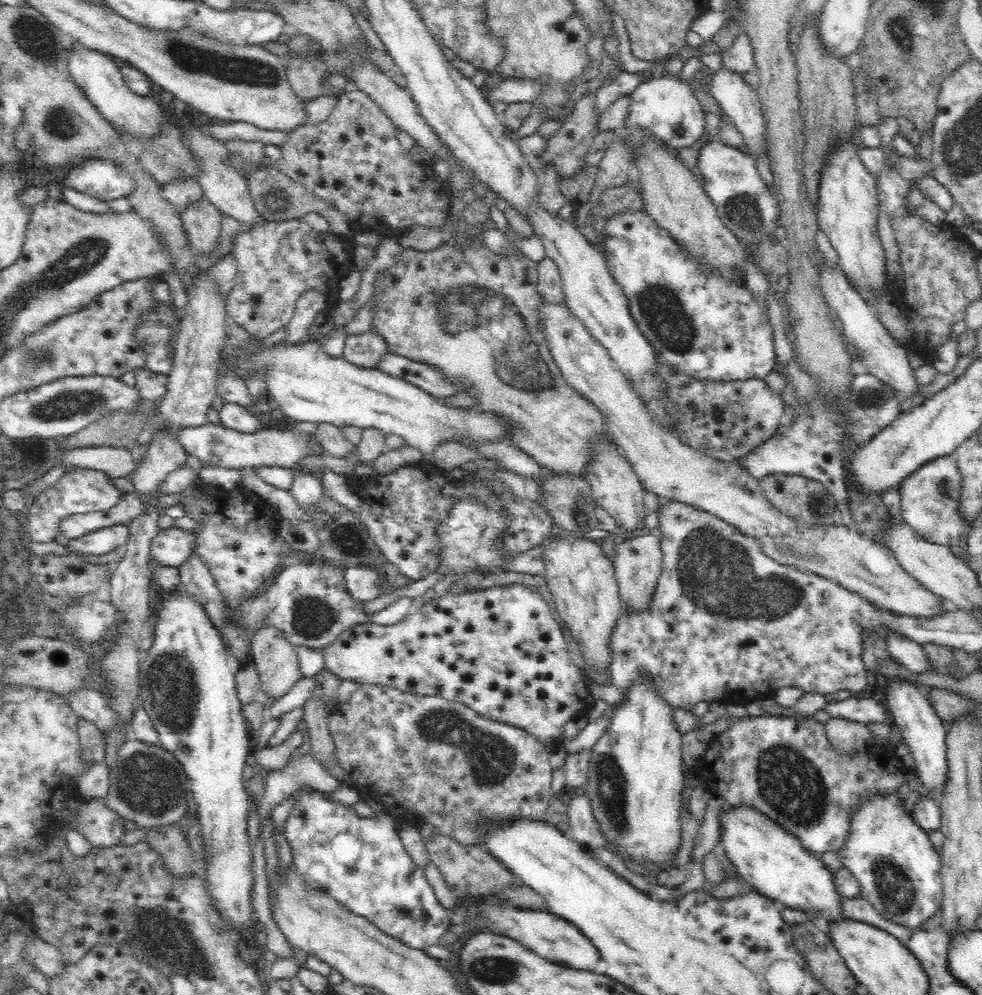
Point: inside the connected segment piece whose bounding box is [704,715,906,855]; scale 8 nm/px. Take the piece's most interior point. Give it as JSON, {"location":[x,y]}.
{"location":[787,768]}

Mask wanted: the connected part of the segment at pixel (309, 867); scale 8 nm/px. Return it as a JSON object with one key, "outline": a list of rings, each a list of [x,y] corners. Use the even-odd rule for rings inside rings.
{"outline":[[[318,792],[305,793],[295,803],[286,822],[287,836],[299,872],[313,886],[324,887],[338,901],[350,907],[354,913],[368,917],[380,930],[399,938],[411,948],[425,951],[433,944],[444,943],[449,932],[450,913],[430,887],[418,863],[406,851],[399,836],[399,824],[388,811],[377,812],[370,818],[359,818],[353,807],[336,806]]]}

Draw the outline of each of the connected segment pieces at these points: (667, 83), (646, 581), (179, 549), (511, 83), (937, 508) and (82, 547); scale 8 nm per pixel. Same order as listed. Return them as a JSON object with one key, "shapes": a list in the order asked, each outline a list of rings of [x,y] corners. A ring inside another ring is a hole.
{"shapes":[[[[663,74],[645,82],[631,94],[631,105],[625,124],[629,134],[627,142],[639,138],[639,130],[648,127],[658,137],[668,141],[674,150],[688,148],[698,140],[704,130],[703,110],[702,101],[691,81],[686,80],[682,74]]],[[[656,534],[632,536],[613,546],[610,559],[615,568],[615,577],[619,582],[622,603],[643,607],[649,601],[658,577],[663,571],[663,556],[662,539]]],[[[175,527],[158,529],[151,540],[150,554],[156,563],[163,566],[180,566],[194,546],[195,535]]],[[[489,77],[481,91],[489,103],[501,102],[504,105],[515,102],[529,102],[532,97],[539,93],[540,82],[530,82],[529,80],[492,79]]],[[[943,454],[925,462],[900,486],[902,516],[924,536],[941,544],[950,545],[960,533],[966,533],[966,524],[957,509],[960,472],[954,454]]],[[[122,525],[104,527],[85,532],[66,542],[68,552],[74,552],[84,558],[98,558],[122,548],[127,537],[127,527]]]]}

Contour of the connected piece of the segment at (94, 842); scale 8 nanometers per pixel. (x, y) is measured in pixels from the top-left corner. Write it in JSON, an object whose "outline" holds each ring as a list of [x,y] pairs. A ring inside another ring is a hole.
{"outline":[[[103,799],[88,801],[81,820],[71,828],[84,834],[92,846],[114,846],[125,833],[120,817],[103,805]]]}

